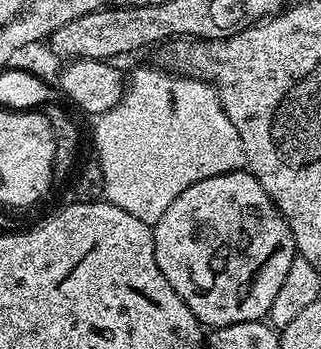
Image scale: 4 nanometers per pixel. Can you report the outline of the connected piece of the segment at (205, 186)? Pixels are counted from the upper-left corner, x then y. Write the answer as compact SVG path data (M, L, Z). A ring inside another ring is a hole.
M246 169L230 171L224 175L209 177L205 181L197 181L197 185L189 185L189 189L185 189L185 193L181 193L181 197L177 197L177 201L173 201L173 205L169 205L169 209L165 209L165 213L161 213L161 217L153 224L153 230L157 265L161 269L161 273L165 273L165 281L169 281L169 285L173 285L177 297L181 297L181 301L185 301L188 309L199 318L200 324L211 329L262 320L268 314L270 306L273 305L274 297L280 292L281 285L288 276L289 265L293 263L297 254L293 233L289 229L285 217L276 209L275 202L269 197L269 193L265 193L265 189L261 189L261 181L257 181L257 177L253 177Z

